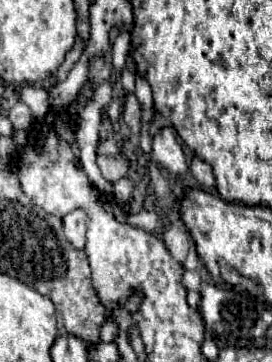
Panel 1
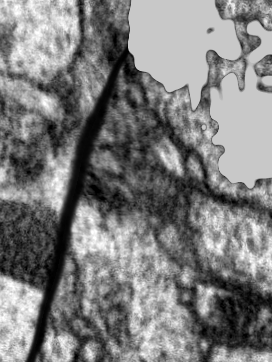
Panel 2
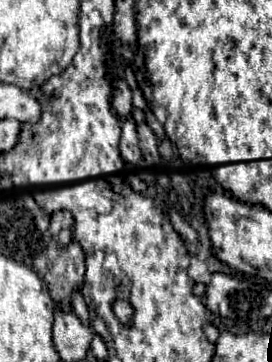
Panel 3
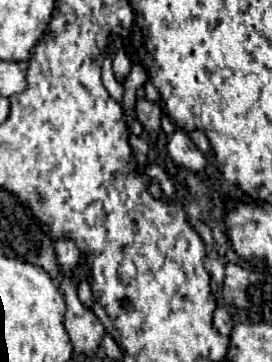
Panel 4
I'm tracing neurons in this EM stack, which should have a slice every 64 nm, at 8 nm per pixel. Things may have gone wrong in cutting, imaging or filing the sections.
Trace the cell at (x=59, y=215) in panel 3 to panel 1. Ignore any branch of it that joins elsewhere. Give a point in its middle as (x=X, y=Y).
(x=75, y=224)

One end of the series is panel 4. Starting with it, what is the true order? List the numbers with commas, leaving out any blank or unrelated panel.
4, 3, 2, 1

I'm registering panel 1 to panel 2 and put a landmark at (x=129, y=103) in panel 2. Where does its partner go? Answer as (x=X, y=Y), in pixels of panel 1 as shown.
(x=139, y=107)

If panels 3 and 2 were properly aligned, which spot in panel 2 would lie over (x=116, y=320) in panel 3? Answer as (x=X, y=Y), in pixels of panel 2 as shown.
(x=105, y=326)

